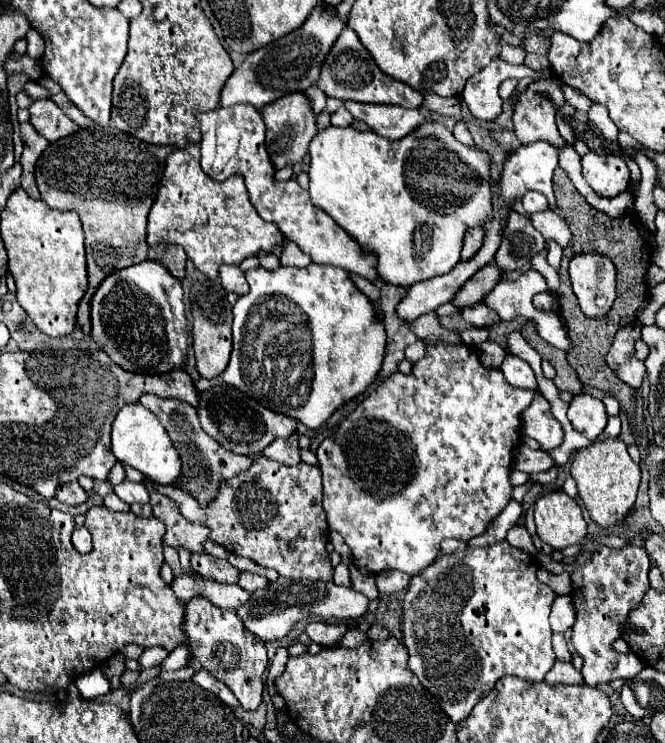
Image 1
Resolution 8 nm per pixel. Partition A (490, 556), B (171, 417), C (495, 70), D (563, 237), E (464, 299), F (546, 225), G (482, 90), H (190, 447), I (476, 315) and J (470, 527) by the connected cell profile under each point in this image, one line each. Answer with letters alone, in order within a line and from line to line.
A
B H
C G
D F
E
I
J

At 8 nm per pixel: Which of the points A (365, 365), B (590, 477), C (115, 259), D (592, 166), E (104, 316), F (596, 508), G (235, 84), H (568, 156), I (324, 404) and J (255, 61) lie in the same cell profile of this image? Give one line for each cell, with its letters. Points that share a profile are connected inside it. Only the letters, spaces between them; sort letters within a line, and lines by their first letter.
A I
B F
C
D
E
G J
H

